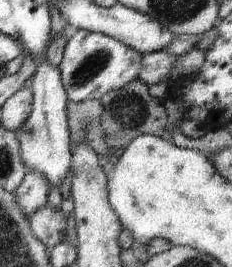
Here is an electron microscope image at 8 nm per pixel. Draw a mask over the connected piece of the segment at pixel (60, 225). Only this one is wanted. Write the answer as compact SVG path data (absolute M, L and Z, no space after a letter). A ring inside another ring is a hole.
M48 204L28 219L31 232L45 248L67 241L67 220L61 210L55 211Z

